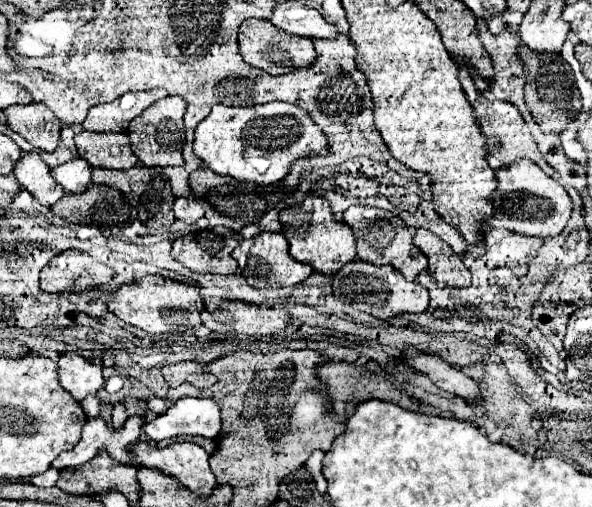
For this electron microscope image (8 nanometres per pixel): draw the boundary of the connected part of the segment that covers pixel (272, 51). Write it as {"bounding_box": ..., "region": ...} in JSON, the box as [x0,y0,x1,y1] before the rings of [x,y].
{"bounding_box":[239,20,315,74],"region":[[[245,20],[239,28],[239,54],[243,56],[243,60],[249,66],[261,68],[267,74],[289,74],[309,62],[315,60],[315,48],[313,48],[313,40],[309,38],[301,38],[301,36],[291,36],[287,32],[281,32],[279,28],[271,26],[269,20]]]}

